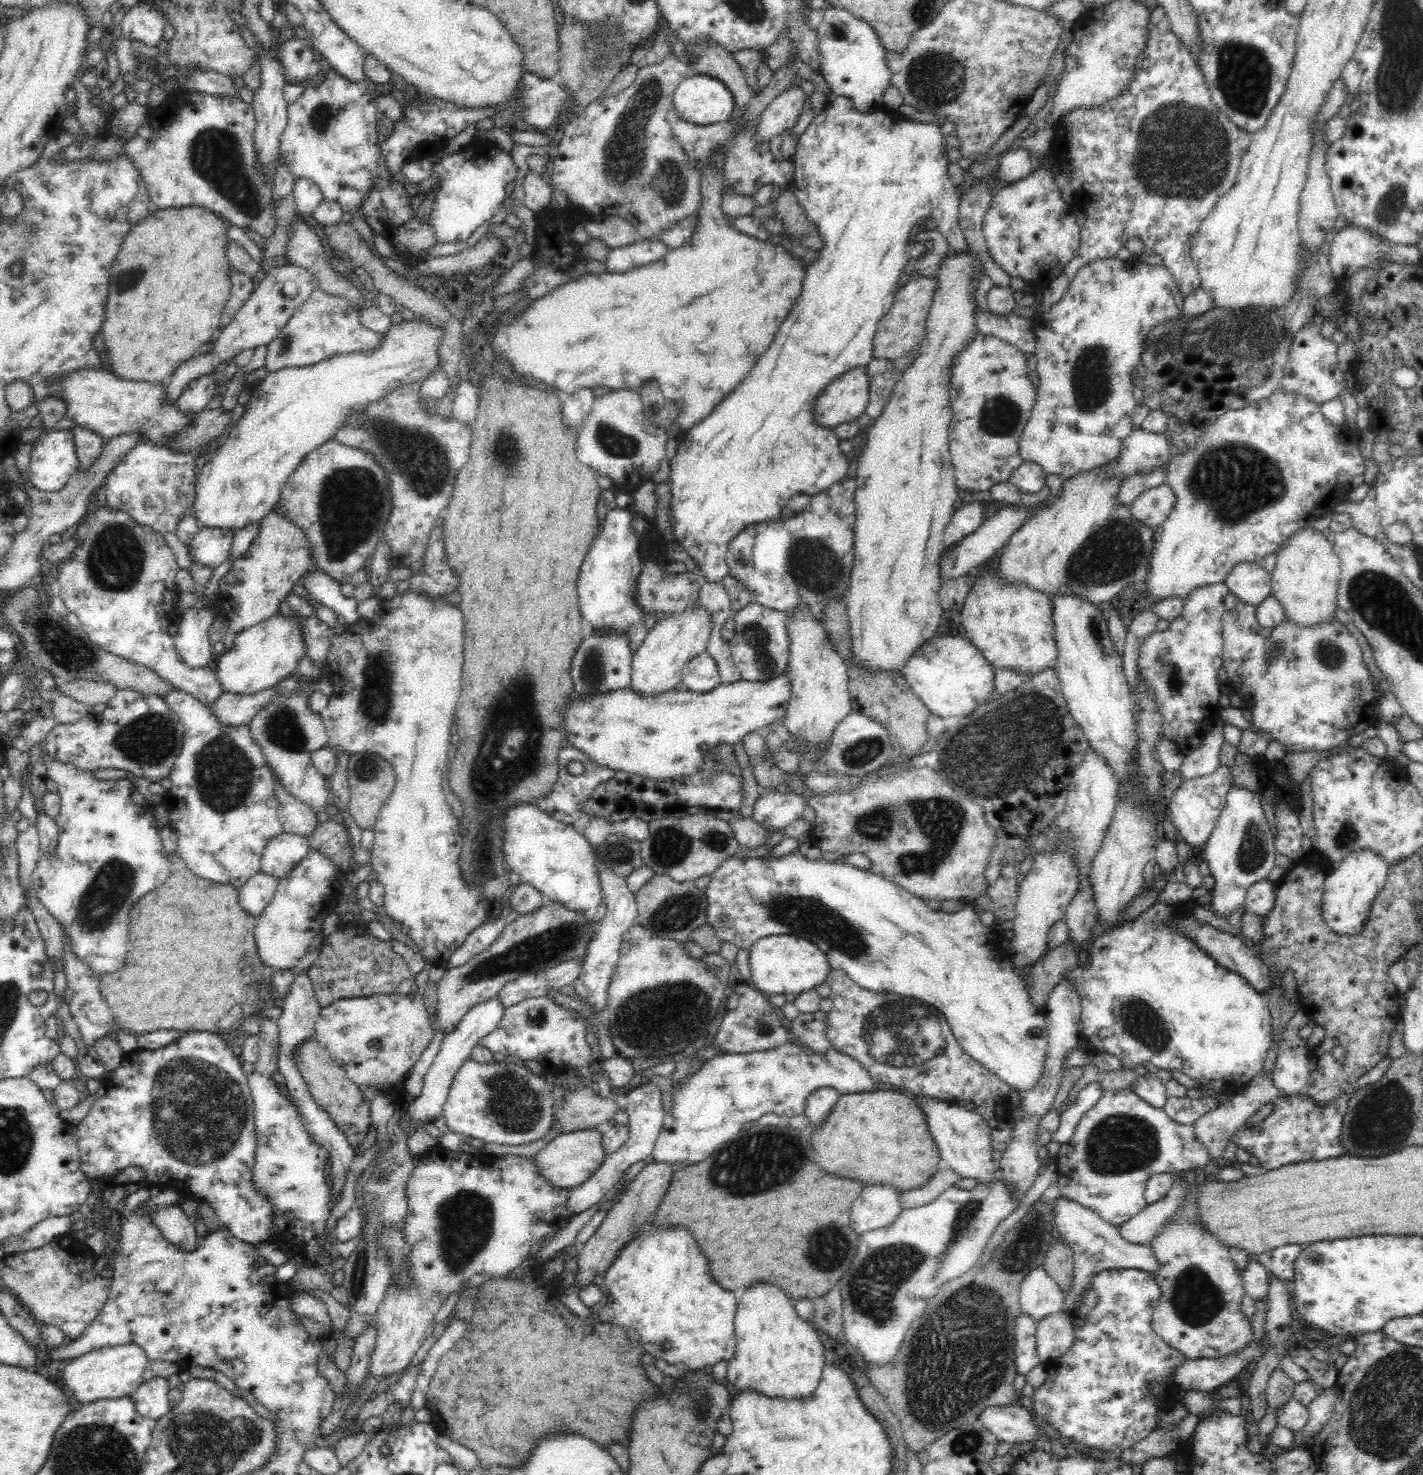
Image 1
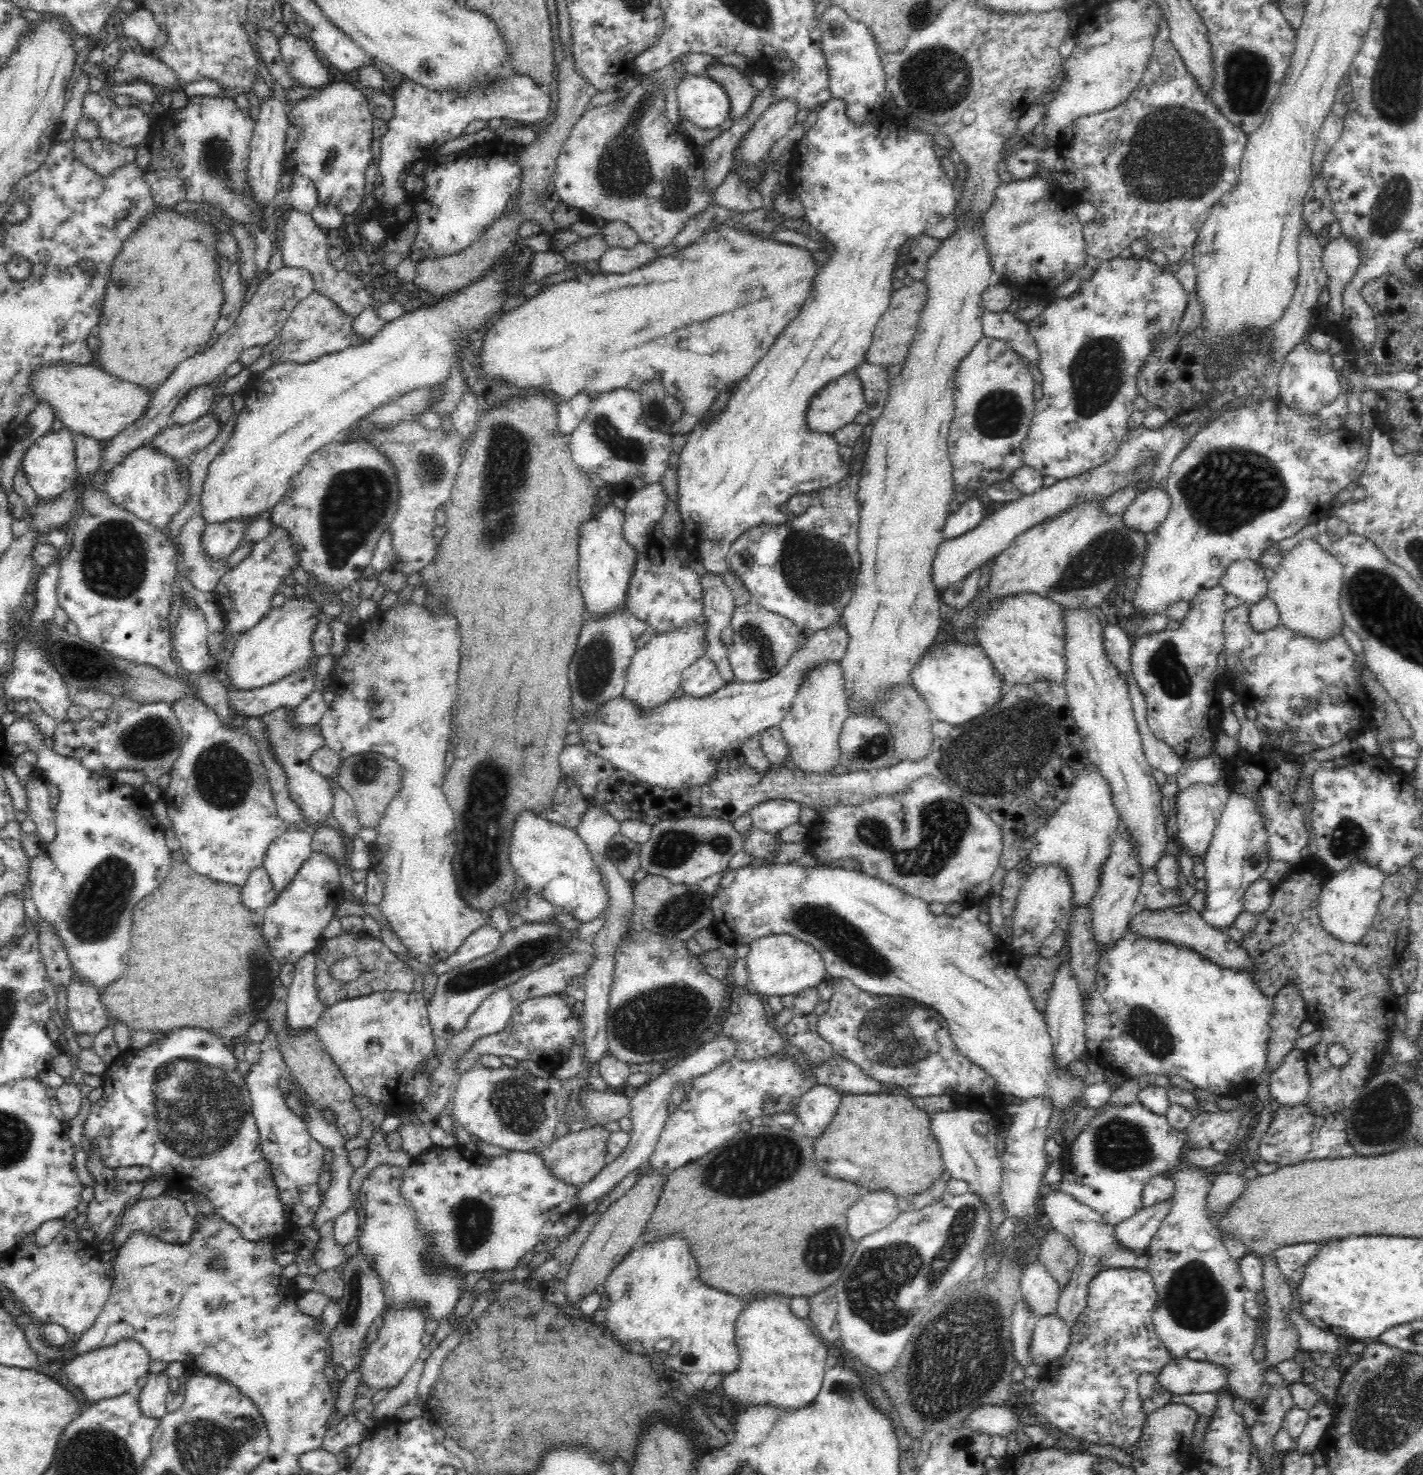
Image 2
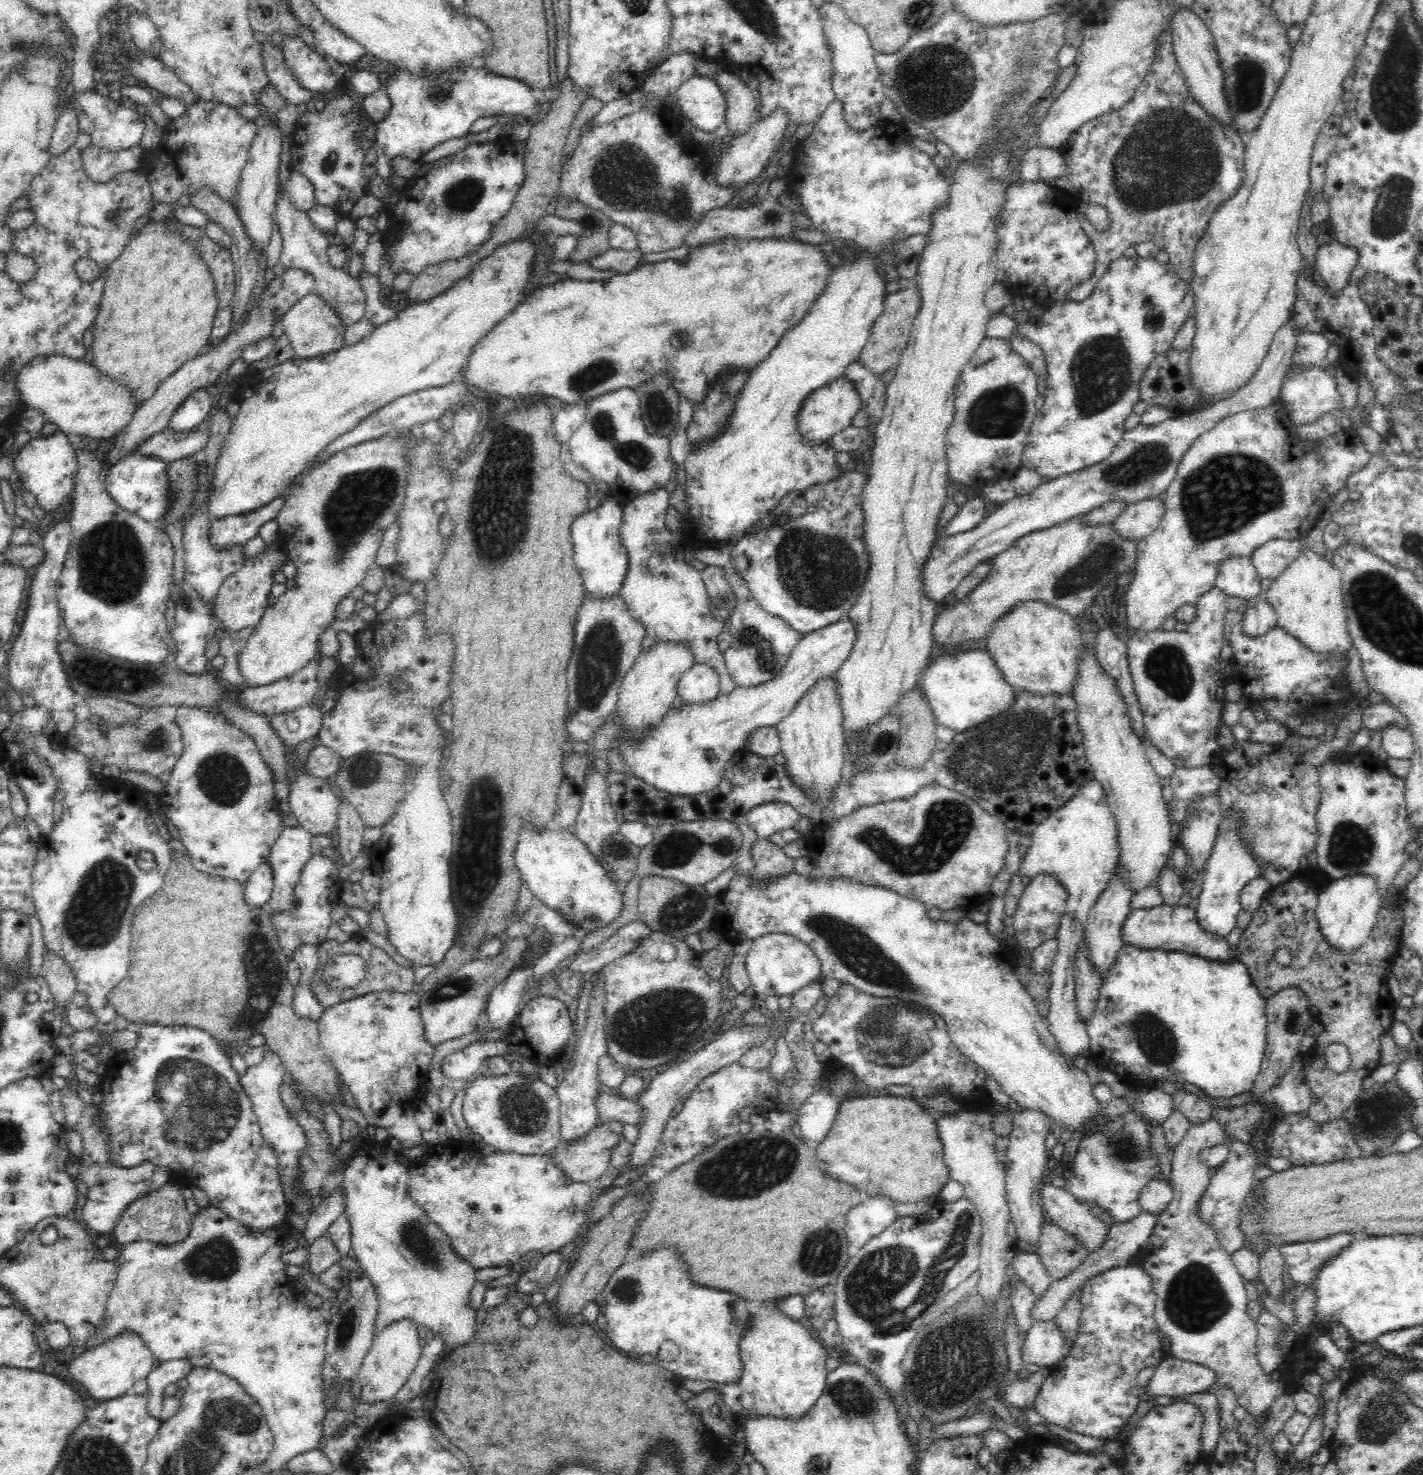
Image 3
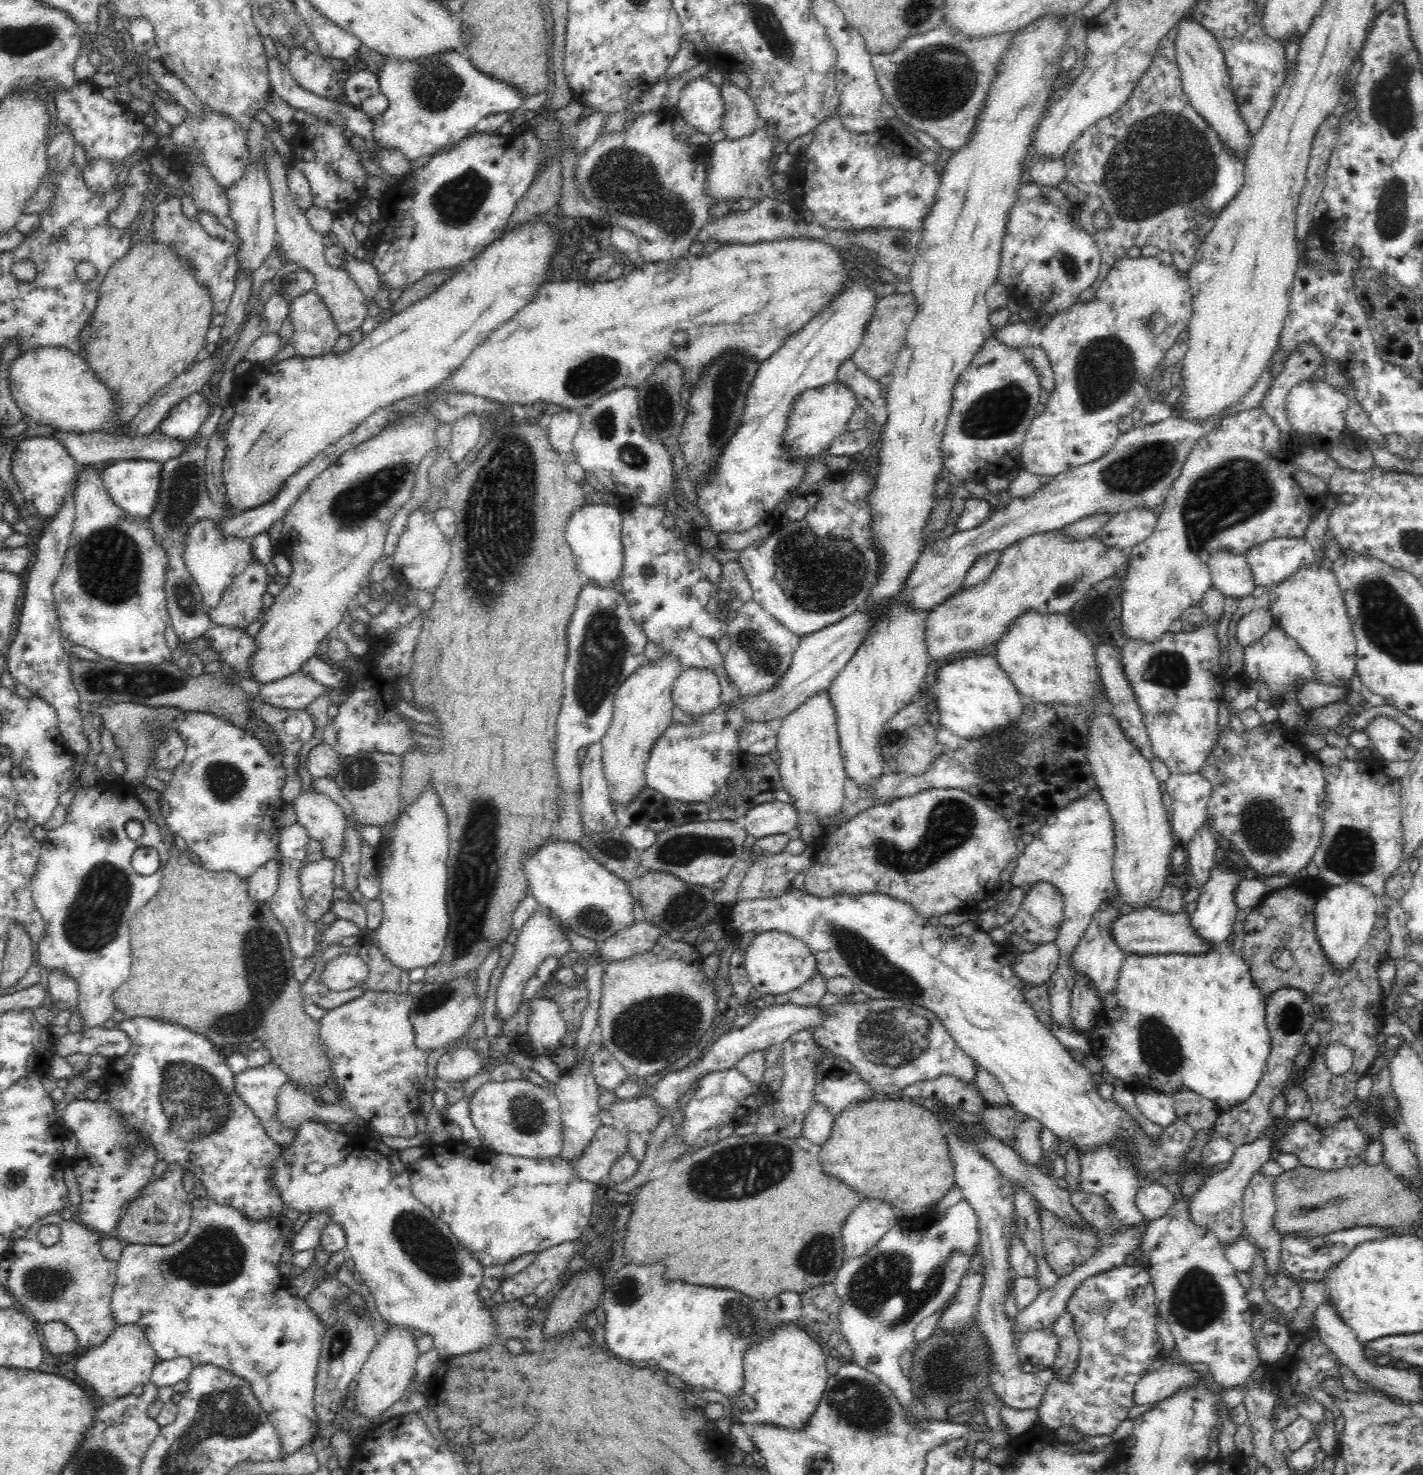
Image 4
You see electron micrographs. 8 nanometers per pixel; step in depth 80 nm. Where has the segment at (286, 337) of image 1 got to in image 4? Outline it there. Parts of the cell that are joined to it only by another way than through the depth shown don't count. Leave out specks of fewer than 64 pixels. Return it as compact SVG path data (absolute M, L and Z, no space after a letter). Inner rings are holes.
M315 289L291 300L289 317L294 325L290 347L298 357L328 354L339 339L330 311Z

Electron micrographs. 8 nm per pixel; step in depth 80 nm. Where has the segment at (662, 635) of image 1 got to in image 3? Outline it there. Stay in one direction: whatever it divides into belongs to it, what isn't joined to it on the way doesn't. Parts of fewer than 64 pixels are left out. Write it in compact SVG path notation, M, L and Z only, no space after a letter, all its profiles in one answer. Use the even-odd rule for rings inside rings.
M657 641L654 648L643 652L632 670L628 671L622 682L614 712L614 723L619 728L619 734L615 735L613 742L615 748L606 751L603 755L608 763L608 773L620 773L622 775L634 775L631 766L623 761L622 748L628 744L640 744L660 721L666 718L666 714L672 710L674 698L677 697L677 683L684 671L688 671L694 665L692 653L678 643L670 641Z

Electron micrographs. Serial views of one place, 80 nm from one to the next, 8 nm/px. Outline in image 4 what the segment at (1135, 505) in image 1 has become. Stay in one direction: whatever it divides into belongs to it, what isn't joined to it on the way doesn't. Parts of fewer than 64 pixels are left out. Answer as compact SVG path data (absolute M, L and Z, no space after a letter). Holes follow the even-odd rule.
M1132 509L1110 517L1110 520L1096 532L1100 543L1106 547L1129 551L1152 534L1158 512L1150 509Z

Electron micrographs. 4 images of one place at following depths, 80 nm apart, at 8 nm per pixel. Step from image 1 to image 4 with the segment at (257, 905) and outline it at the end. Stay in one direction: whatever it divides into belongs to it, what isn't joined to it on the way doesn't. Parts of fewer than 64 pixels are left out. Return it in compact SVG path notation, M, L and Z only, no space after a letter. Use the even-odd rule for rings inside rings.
M276 856L269 860L266 866L257 868L256 872L249 876L247 893L252 900L264 902L278 890L279 878L282 872L280 866L281 861Z

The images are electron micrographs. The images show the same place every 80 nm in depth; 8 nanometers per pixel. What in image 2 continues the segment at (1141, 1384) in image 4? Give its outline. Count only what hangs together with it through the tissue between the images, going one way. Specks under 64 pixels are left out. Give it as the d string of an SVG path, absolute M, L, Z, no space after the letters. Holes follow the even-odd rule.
M1170 1358L1156 1374L1157 1386L1172 1395L1217 1392L1226 1386L1226 1367L1210 1362Z

